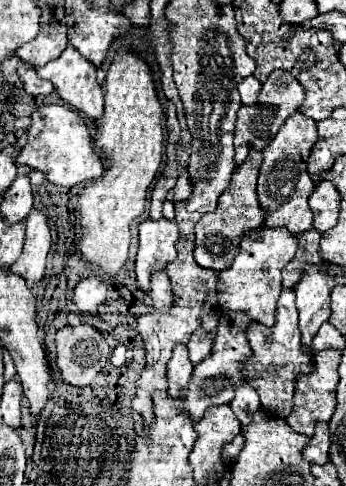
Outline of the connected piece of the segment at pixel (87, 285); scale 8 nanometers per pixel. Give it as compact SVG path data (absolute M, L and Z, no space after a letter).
M87 277L77 283L73 291L73 301L79 311L95 311L107 299L109 287L101 277Z

